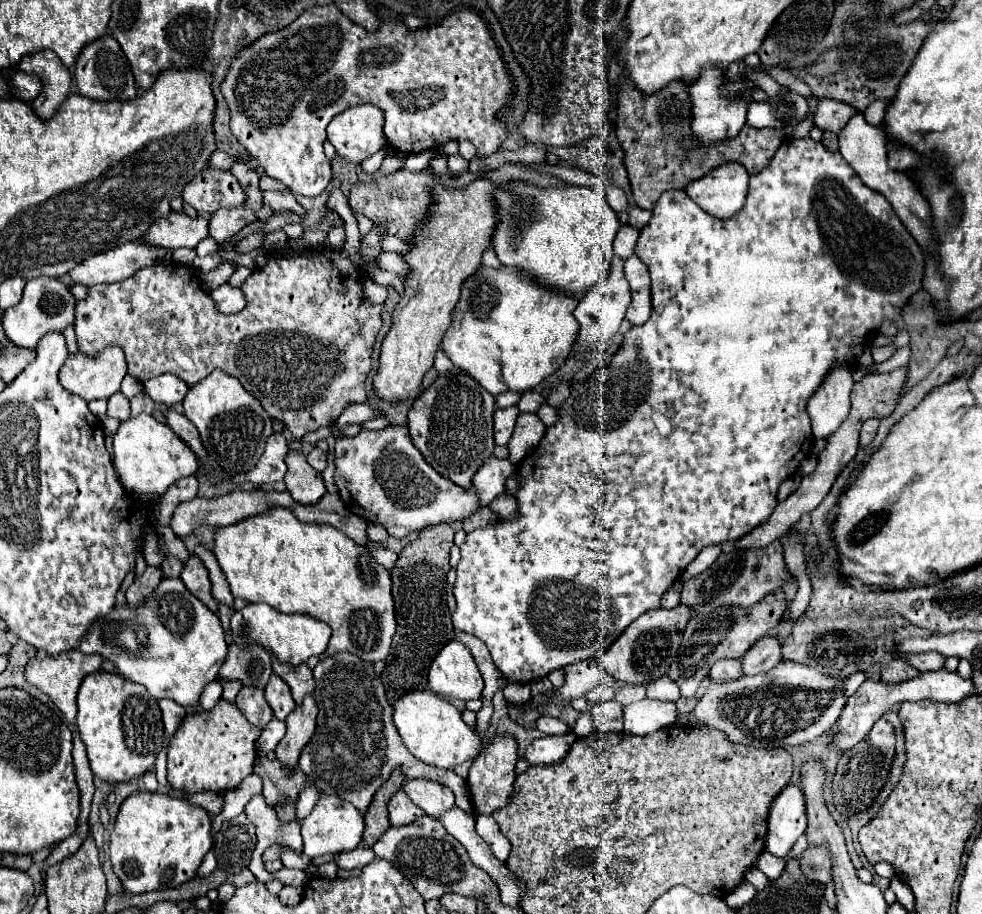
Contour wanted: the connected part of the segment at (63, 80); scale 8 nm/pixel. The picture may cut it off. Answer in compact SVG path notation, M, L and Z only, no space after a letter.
M47 50L47 54L35 52L31 56L25 56L19 62L17 68L27 72L27 74L39 74L39 78L47 84L47 88L45 88L45 108L49 112L45 112L45 114L53 114L59 108L61 100L71 90L69 68L61 64L59 56L53 50Z

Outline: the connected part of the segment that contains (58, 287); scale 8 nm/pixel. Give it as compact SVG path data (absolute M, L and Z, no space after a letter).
M37 276L25 284L23 290L23 300L7 308L3 312L3 328L9 340L13 340L21 348L35 348L37 342L49 332L57 330L63 332L67 326L75 324L75 296L69 292L69 286L63 284L59 278L49 278L49 276Z

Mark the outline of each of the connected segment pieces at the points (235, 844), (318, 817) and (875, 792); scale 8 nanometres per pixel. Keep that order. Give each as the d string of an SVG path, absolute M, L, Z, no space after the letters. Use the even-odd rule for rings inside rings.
M239 814L221 824L215 834L215 858L217 868L225 874L237 874L249 866L251 854L255 850L257 836L255 826L245 814Z
M321 794L313 812L301 822L301 836L303 836L303 854L309 858L323 856L323 854L339 854L343 850L353 850L359 846L363 836L363 816L353 804L341 800L339 796Z
M881 718L875 722L871 732L861 740L861 744L857 744L853 750L843 752L837 762L837 770L831 780L831 784L833 784L831 796L833 796L835 808L841 816L851 818L851 816L855 816L855 812L863 812L875 802L875 798L879 796L879 792L883 790L883 786L889 778L893 758L895 758L895 730L889 720Z

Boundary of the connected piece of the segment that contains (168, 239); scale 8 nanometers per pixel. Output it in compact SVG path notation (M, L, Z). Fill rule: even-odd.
M171 212L169 218L157 220L153 228L149 228L143 242L163 248L195 248L201 240L209 236L209 220L197 216L191 218L183 212Z

